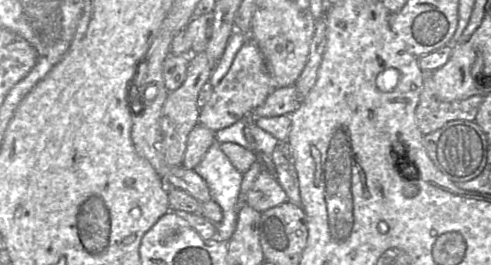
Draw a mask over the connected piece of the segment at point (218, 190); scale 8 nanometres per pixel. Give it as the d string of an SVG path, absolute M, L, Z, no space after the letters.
M217 141L213 142L193 170L206 182L211 200L222 210L223 218L216 225L216 238L228 242L237 224L239 212L237 201L243 175L222 152Z

